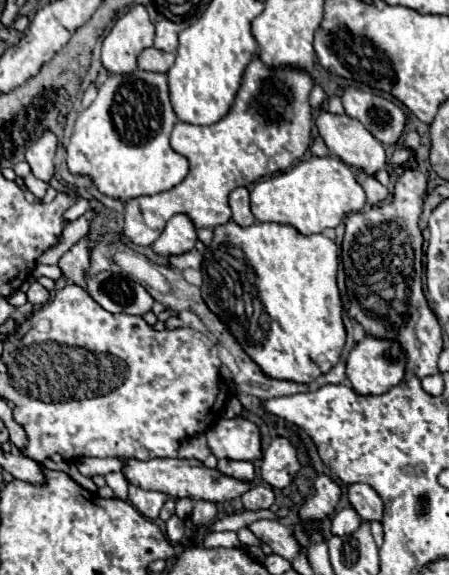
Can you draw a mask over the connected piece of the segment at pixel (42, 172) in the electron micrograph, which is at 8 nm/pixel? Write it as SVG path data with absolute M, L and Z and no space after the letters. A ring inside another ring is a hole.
M45 132L33 146L27 148L27 164L35 178L49 182L53 178L53 156L57 150L57 138L53 132Z

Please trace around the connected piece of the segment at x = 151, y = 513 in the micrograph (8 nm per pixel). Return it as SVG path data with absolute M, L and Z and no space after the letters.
M129 486L129 502L145 516L155 520L159 516L159 510L167 496L163 492L151 492L151 490L141 490L139 486Z

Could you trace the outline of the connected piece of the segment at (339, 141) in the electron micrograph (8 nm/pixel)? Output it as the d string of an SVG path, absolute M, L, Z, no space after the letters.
M321 110L315 118L317 130L321 134L321 138L325 140L327 148L331 154L339 156L345 164L351 166L359 166L365 170L365 174L373 174L381 168L385 168L385 150L383 144L377 142L377 138L373 138L373 134L369 130L365 130L365 126L361 122L357 122L355 118L349 118L347 114L331 114L327 110Z

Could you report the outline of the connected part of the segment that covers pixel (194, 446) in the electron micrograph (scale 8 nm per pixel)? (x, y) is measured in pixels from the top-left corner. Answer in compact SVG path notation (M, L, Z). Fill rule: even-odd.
M197 434L197 438L191 438L185 442L179 450L179 458L195 458L195 460L205 460L211 454L209 444L205 442L205 434Z

